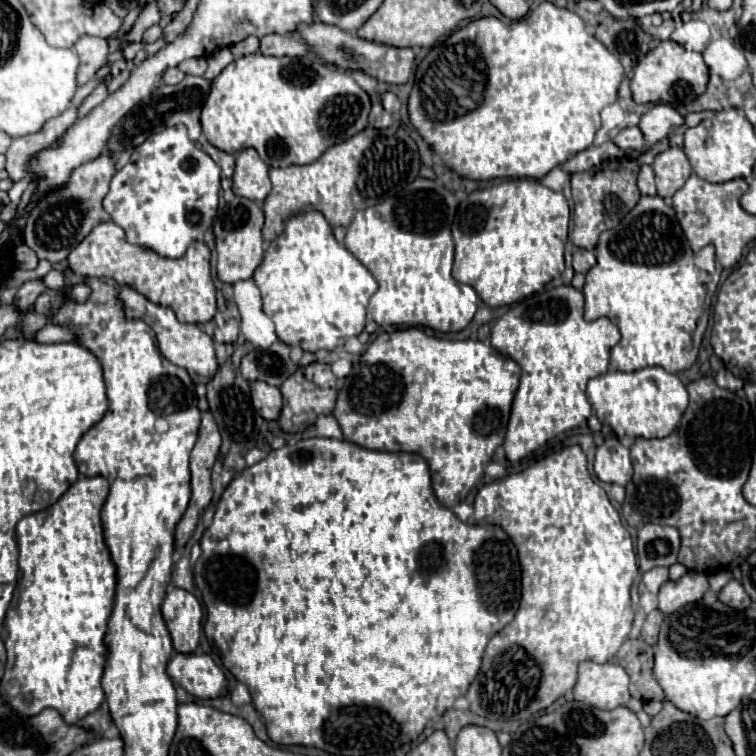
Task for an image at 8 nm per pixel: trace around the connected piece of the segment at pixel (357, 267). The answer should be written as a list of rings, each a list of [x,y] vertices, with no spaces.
[[[317,210],[295,214],[285,222],[283,234],[269,244],[253,280],[263,296],[263,312],[275,322],[279,340],[289,346],[299,346],[305,352],[335,350],[343,346],[347,338],[359,336],[365,330],[365,308],[369,298],[377,292],[377,282],[371,272],[345,246],[337,244],[331,226]]]

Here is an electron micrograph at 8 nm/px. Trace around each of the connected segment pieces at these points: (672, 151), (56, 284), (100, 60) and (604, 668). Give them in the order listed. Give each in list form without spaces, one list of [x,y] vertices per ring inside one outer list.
[[[673,146],[655,156],[653,170],[657,178],[657,194],[667,202],[671,202],[673,194],[687,182],[693,172],[685,152]]]
[[[51,270],[43,278],[43,284],[47,284],[47,288],[51,288],[51,290],[59,290],[63,286],[63,274],[59,270]]]
[[[81,36],[75,42],[75,50],[77,50],[79,58],[81,58],[81,66],[77,70],[77,84],[85,84],[105,64],[107,52],[109,52],[109,44],[107,44],[105,38]]]
[[[581,662],[579,678],[573,696],[581,704],[591,704],[599,710],[613,710],[629,702],[629,676],[617,664]]]

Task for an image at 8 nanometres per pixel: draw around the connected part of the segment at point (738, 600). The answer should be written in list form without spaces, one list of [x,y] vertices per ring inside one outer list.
[[[731,580],[723,586],[723,590],[719,592],[719,600],[731,608],[747,608],[751,604],[751,598],[747,596],[745,588],[737,582],[737,580]]]

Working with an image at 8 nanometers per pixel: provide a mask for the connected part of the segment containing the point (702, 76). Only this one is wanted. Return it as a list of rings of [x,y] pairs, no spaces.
[[[673,40],[661,42],[657,48],[649,50],[647,56],[635,66],[631,76],[631,92],[637,104],[671,104],[675,108],[691,104],[707,90],[709,70],[699,52],[689,52]]]

